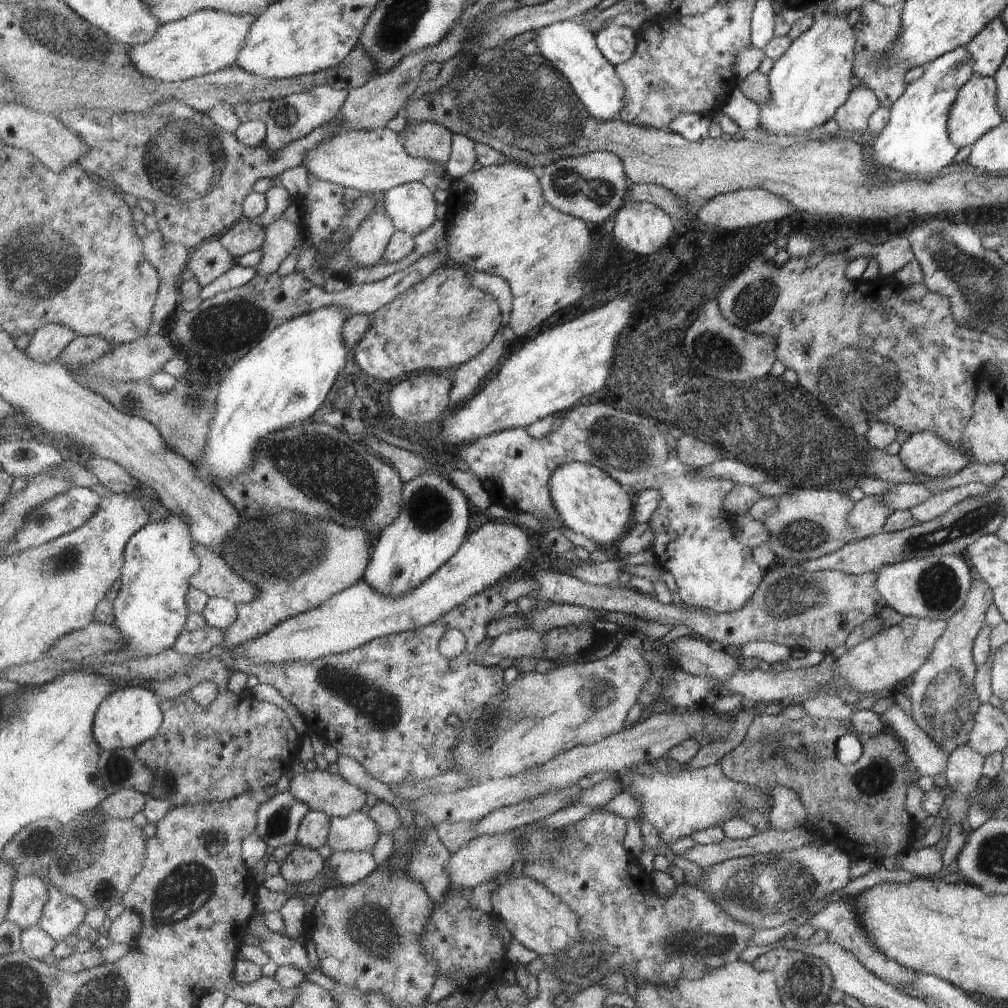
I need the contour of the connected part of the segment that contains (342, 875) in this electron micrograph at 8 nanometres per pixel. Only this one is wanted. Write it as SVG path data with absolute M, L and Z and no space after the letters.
M370 850L359 853L334 852L328 860L329 866L337 875L336 880L342 885L354 886L379 869Z

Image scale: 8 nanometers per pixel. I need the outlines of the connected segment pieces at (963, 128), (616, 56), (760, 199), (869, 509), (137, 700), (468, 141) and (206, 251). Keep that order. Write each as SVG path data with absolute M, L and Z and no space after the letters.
M973 77L959 90L956 100L952 103L947 129L949 139L960 149L972 146L983 134L996 128L1002 122L997 109L997 86L993 77Z
M611 23L599 32L598 41L603 53L620 66L636 54L639 38L632 27Z
M742 189L734 193L724 193L715 197L697 212L696 218L700 224L706 226L720 226L720 228L736 228L743 230L760 222L776 222L786 217L800 215L785 198L776 196L774 193L764 189Z
M867 495L855 503L849 523L857 540L880 532L894 511L878 495Z
M140 685L126 686L114 691L102 706L95 720L95 737L106 751L137 749L158 736L165 716L163 699L158 692Z
M455 135L452 160L445 166L450 179L462 180L475 170L476 162L479 162L477 142L466 135Z
M221 241L205 242L198 246L189 262L189 269L196 275L201 285L206 288L216 278L232 270L237 264L237 257Z

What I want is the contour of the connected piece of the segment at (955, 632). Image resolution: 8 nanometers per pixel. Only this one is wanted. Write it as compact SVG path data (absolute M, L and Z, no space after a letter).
M974 573L973 578L964 606L947 620L946 630L936 641L928 660L913 674L908 688L913 719L947 756L958 745L967 744L974 715L982 703L974 686L977 666L972 649L976 635L985 625L984 614L993 603L993 592L978 574Z

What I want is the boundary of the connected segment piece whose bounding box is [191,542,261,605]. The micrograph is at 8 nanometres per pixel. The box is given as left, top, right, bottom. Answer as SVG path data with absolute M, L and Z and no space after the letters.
M196 542L196 550L198 550L199 557L202 562L202 569L198 574L192 577L191 583L193 587L207 592L211 597L227 598L237 605L244 603L251 603L257 600L261 591L257 589L251 582L248 582L244 577L241 577L222 556L214 549L211 549L205 544Z

